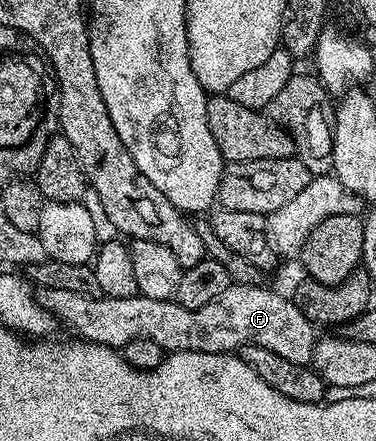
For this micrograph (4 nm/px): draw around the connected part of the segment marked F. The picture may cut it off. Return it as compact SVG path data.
M232 284L217 299L207 303L203 308L189 310L176 300L147 298L140 294L135 296L84 296L74 294L71 290L51 290L37 288L35 295L38 304L49 311L54 321L63 320L80 339L90 344L102 344L108 348L121 350L127 342L139 337L147 338L159 345L166 353L171 352L235 352L249 345L261 346L280 357L294 362L295 365L309 366L314 356L317 341L315 326L299 310L294 299L265 288L264 285Z

